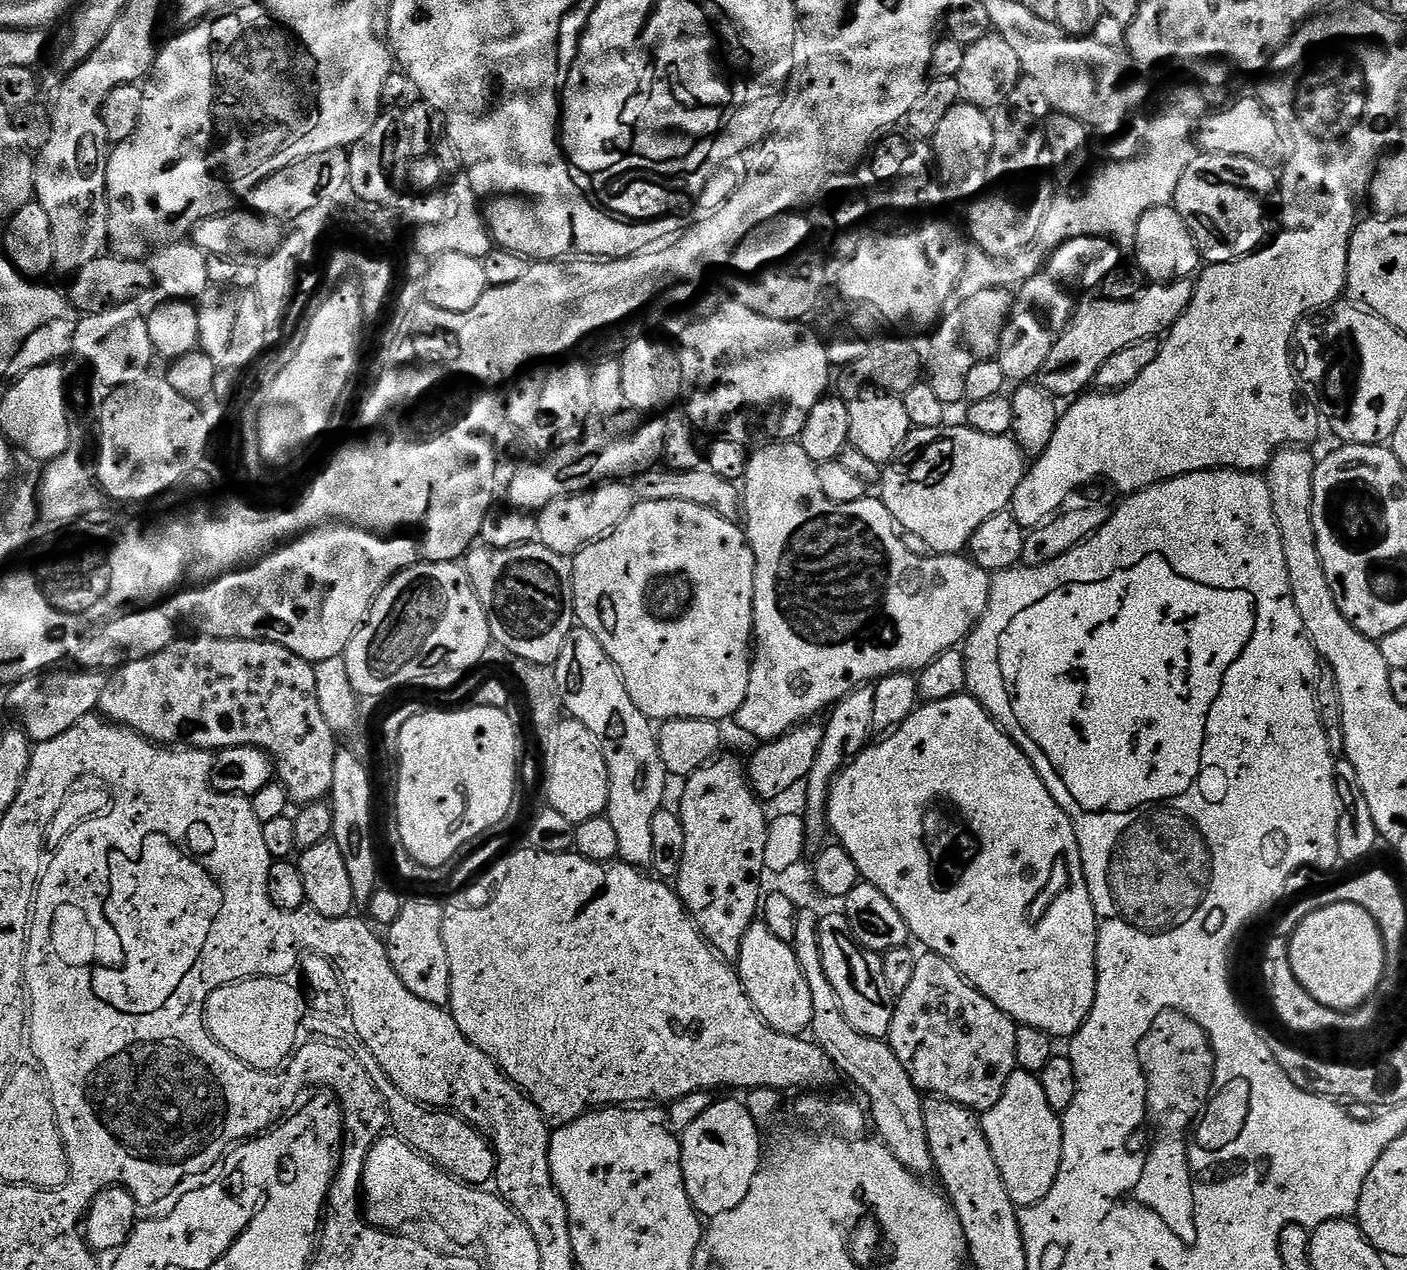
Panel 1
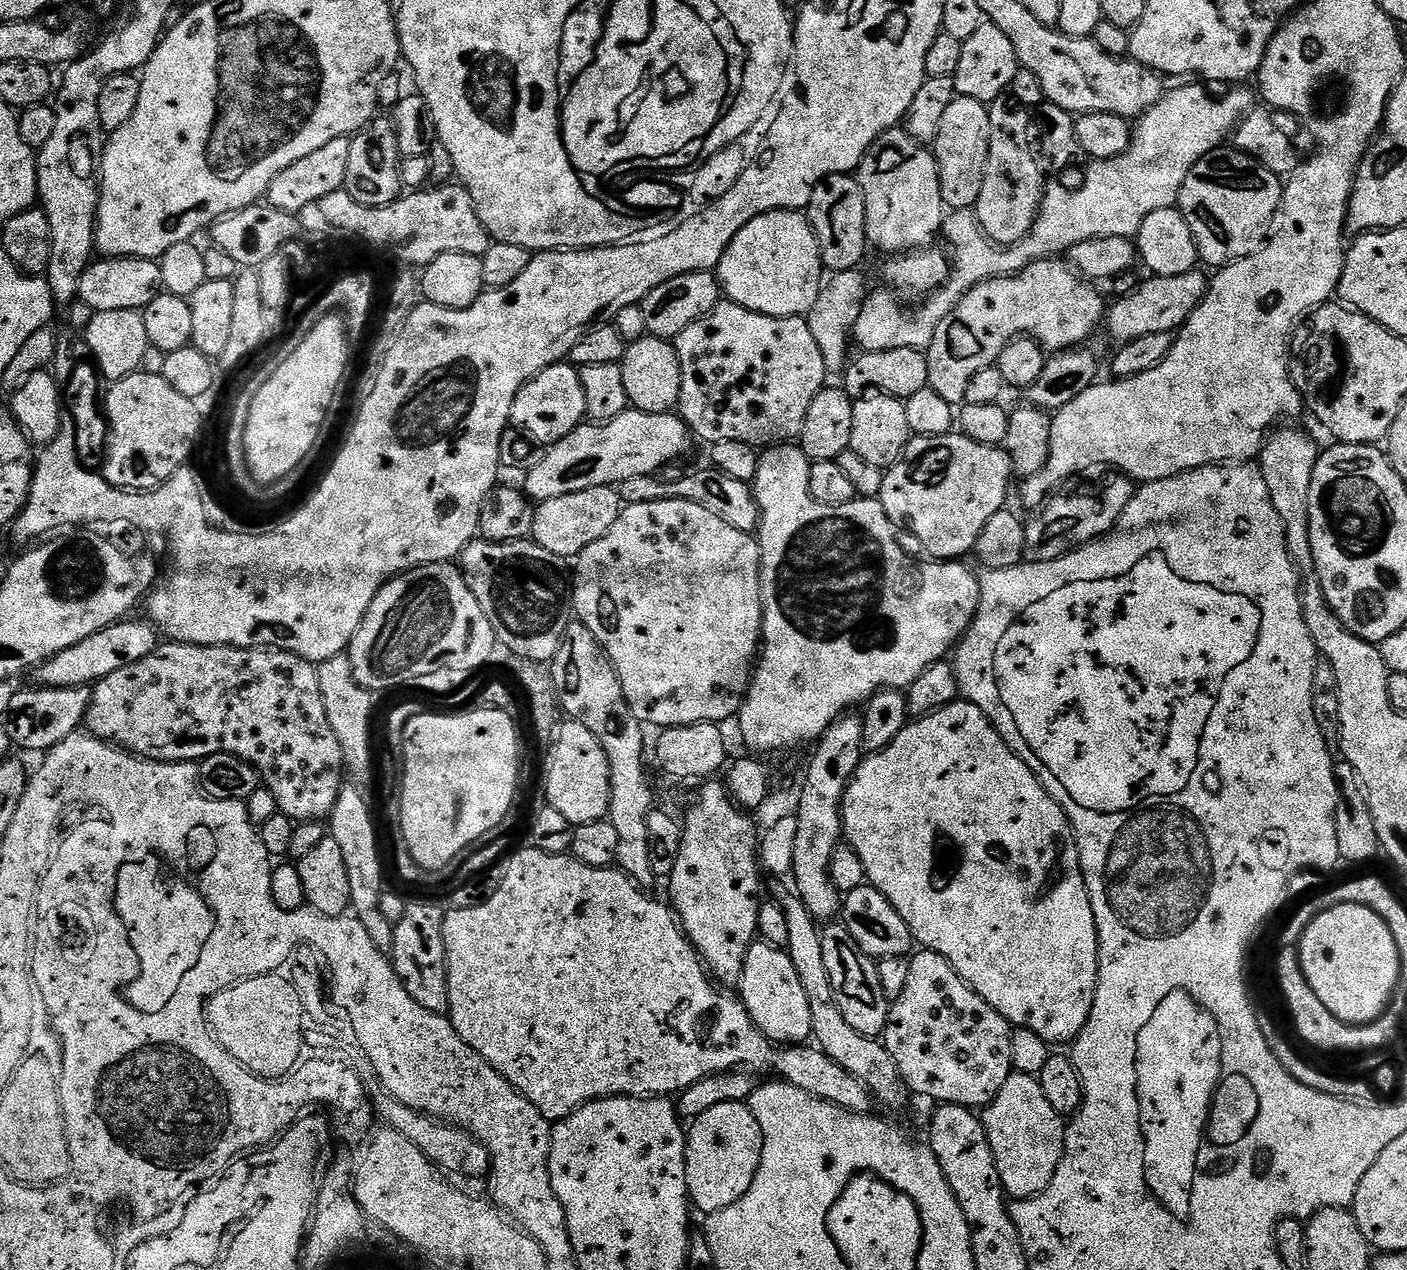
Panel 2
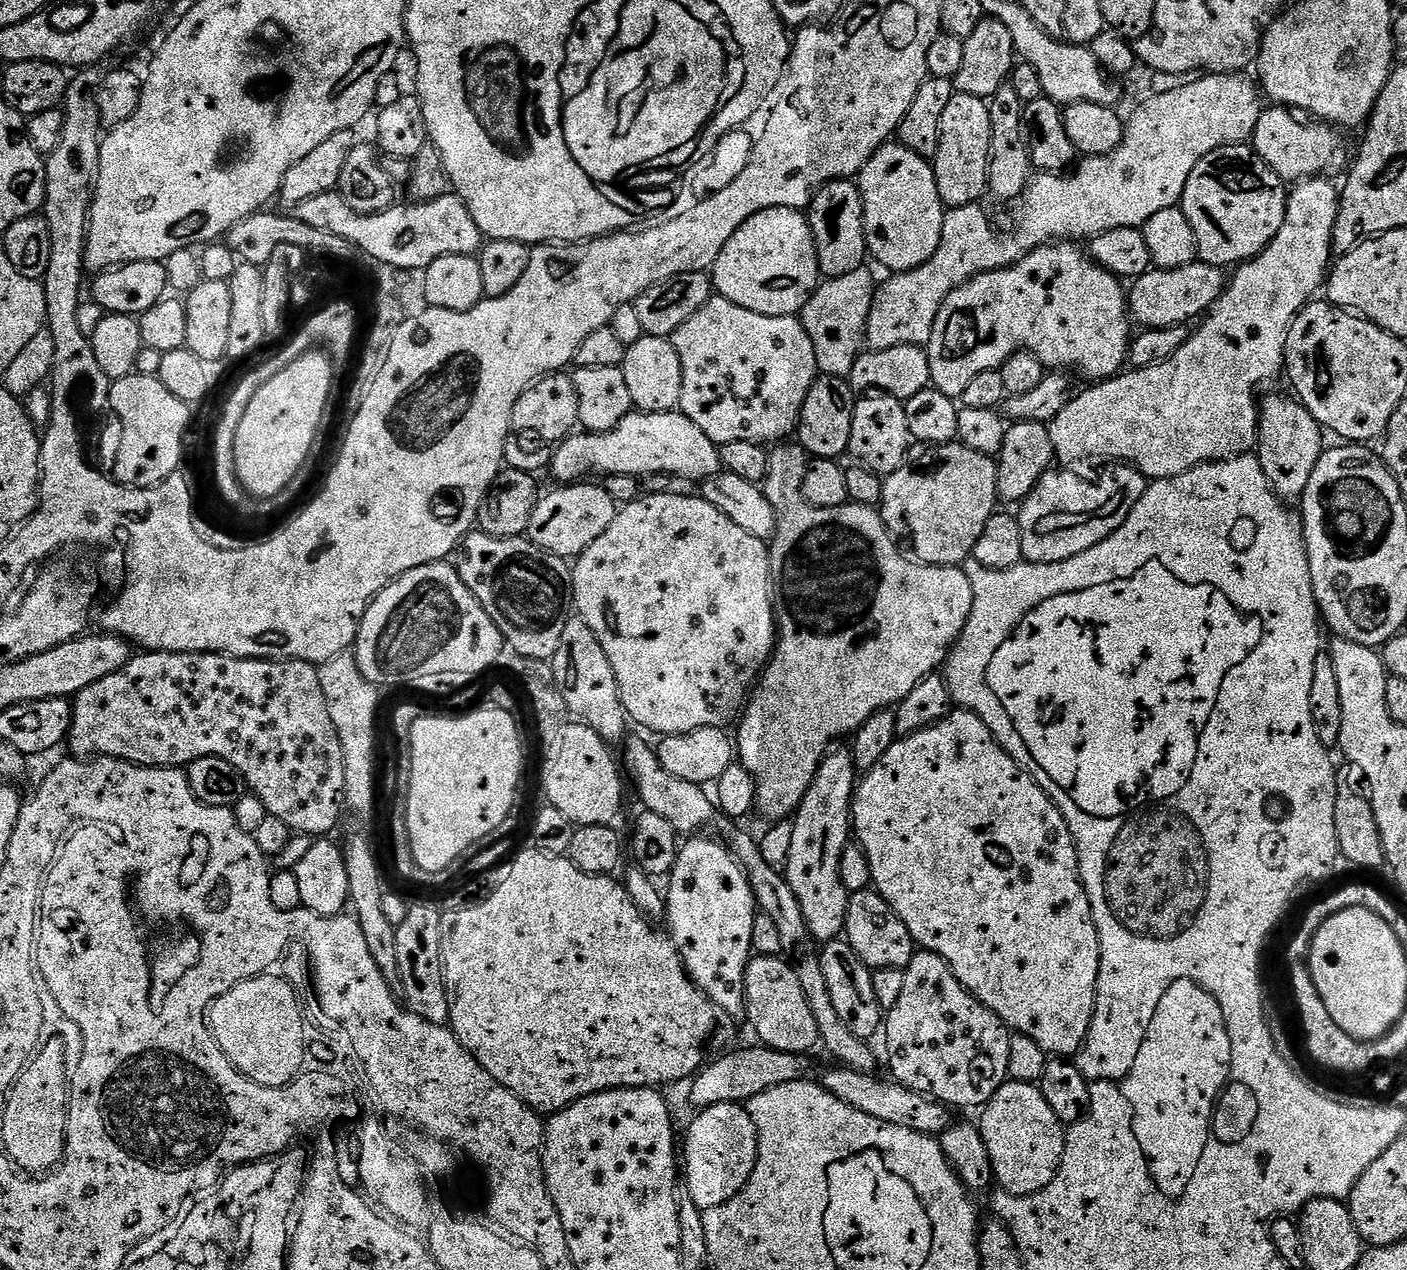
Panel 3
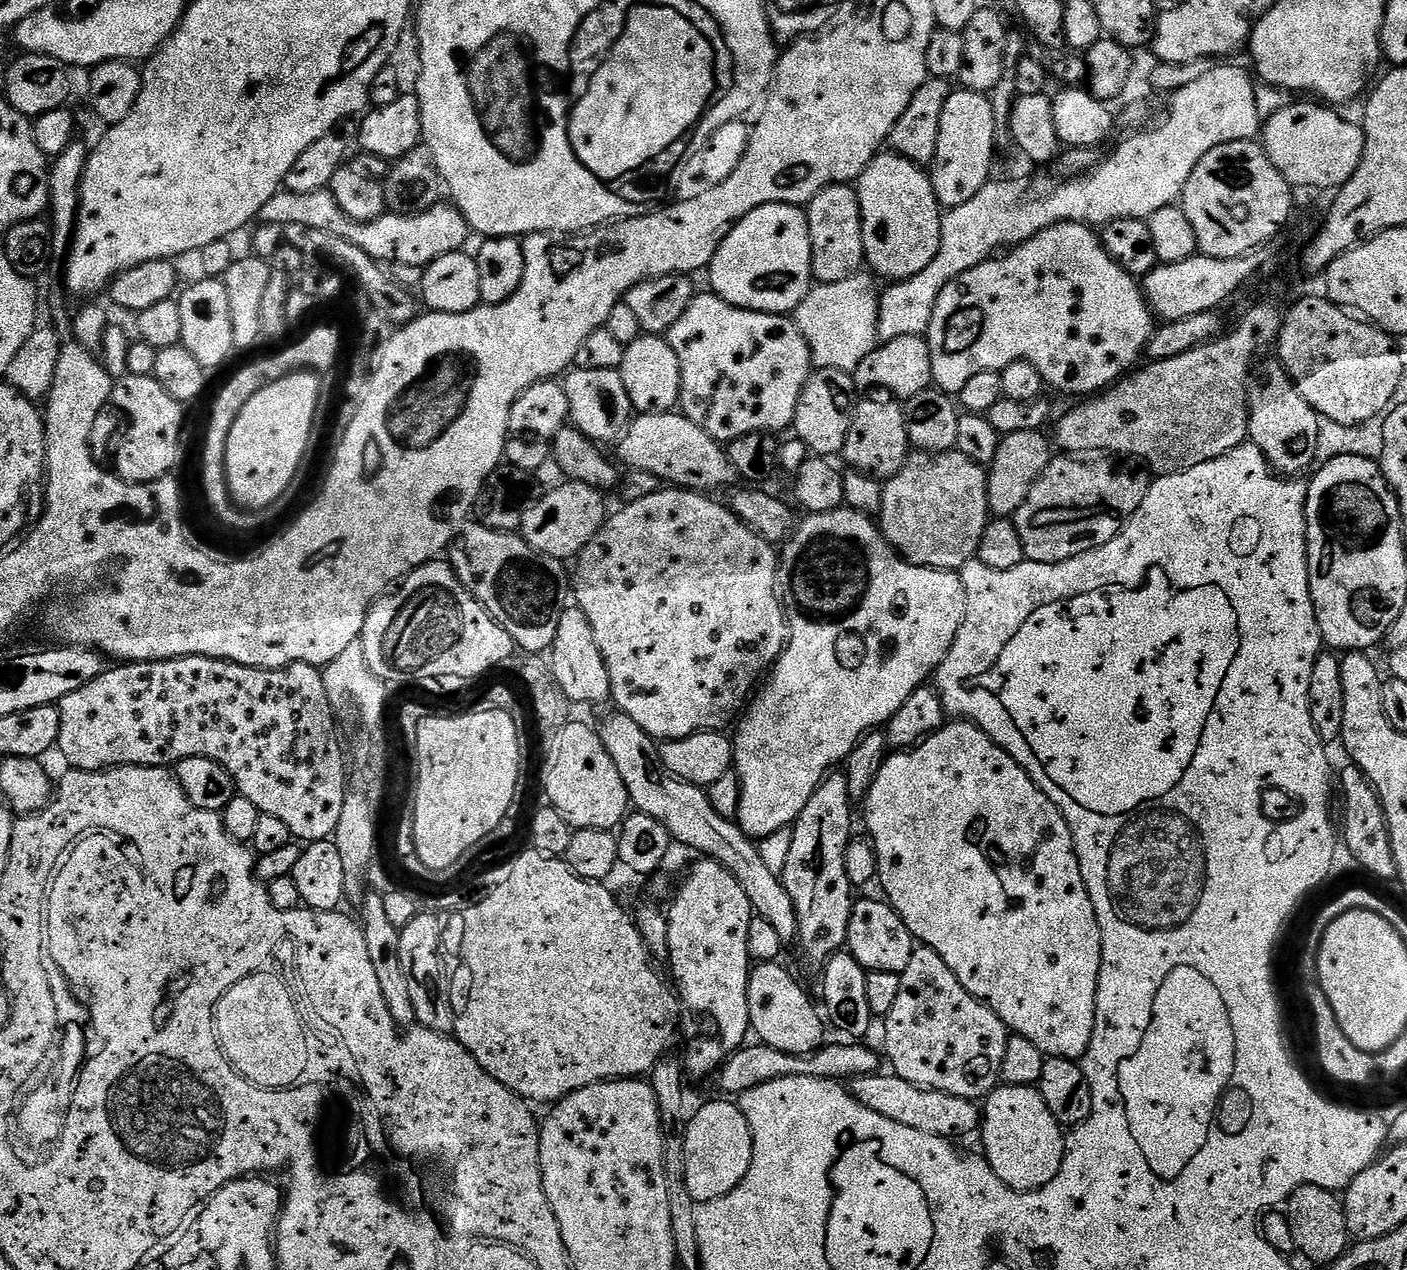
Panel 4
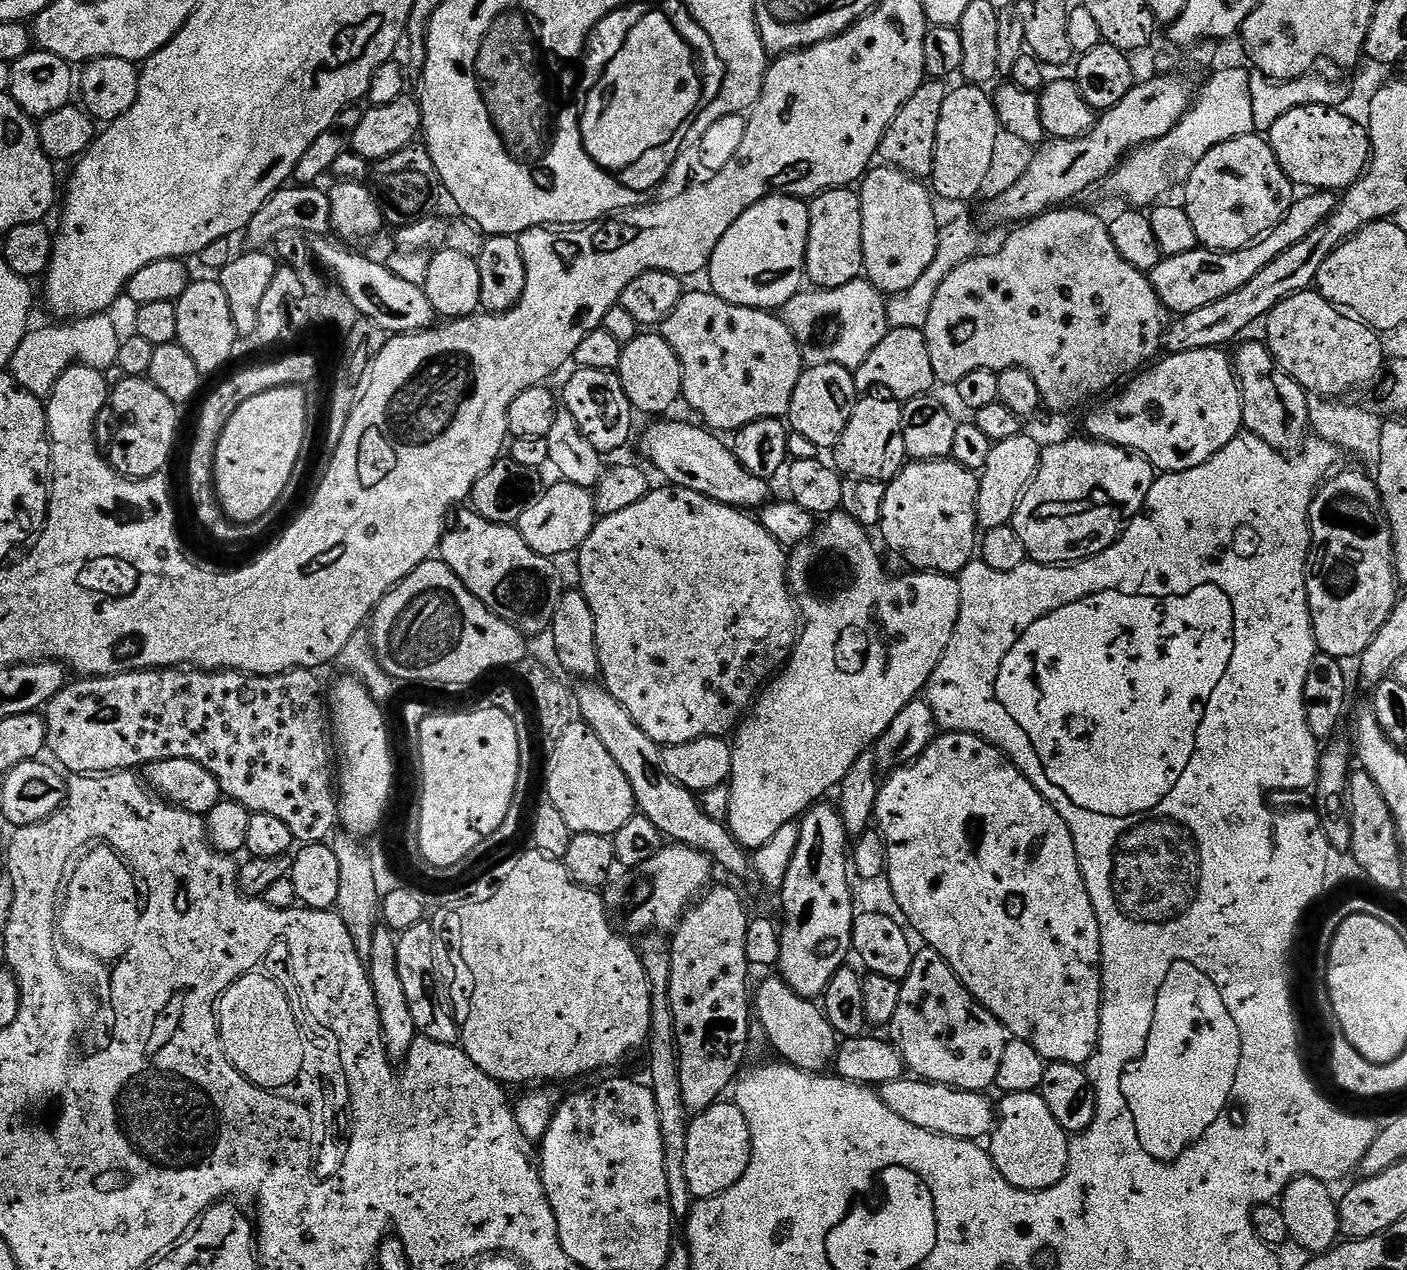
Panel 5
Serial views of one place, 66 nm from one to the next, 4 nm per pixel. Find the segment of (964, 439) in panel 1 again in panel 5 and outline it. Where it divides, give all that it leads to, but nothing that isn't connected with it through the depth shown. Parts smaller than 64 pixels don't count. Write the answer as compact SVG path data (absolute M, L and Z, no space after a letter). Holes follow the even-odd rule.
M951 458L905 463L904 469L894 479L887 481L886 502L882 502L878 533L888 543L889 550L897 552L909 564L909 569L958 574L978 552L976 499L979 485L977 473Z

